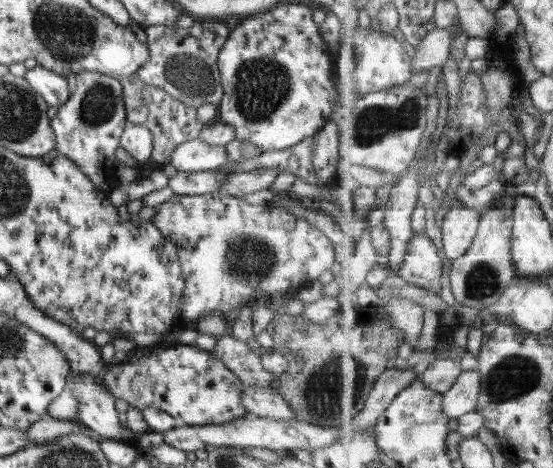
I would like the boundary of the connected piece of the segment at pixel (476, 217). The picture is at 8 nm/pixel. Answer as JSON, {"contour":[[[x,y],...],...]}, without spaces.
{"contour":[[[463,204],[451,209],[442,227],[448,258],[460,259],[473,248],[481,231],[483,216],[483,212]]]}

